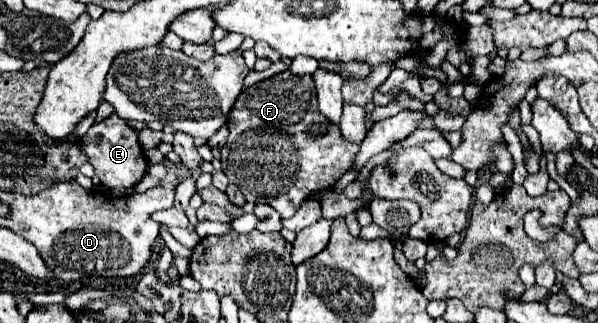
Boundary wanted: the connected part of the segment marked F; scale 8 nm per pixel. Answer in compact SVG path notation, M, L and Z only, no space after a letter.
M287 70L239 94L235 108L229 114L229 140L221 148L221 162L229 182L239 186L247 202L265 202L273 206L281 218L291 218L299 210L301 202L311 198L315 190L335 184L339 170L347 170L347 166L351 166L355 150L359 150L359 146L343 142L339 128L333 128L331 122L319 114L313 78L309 74L295 76Z

